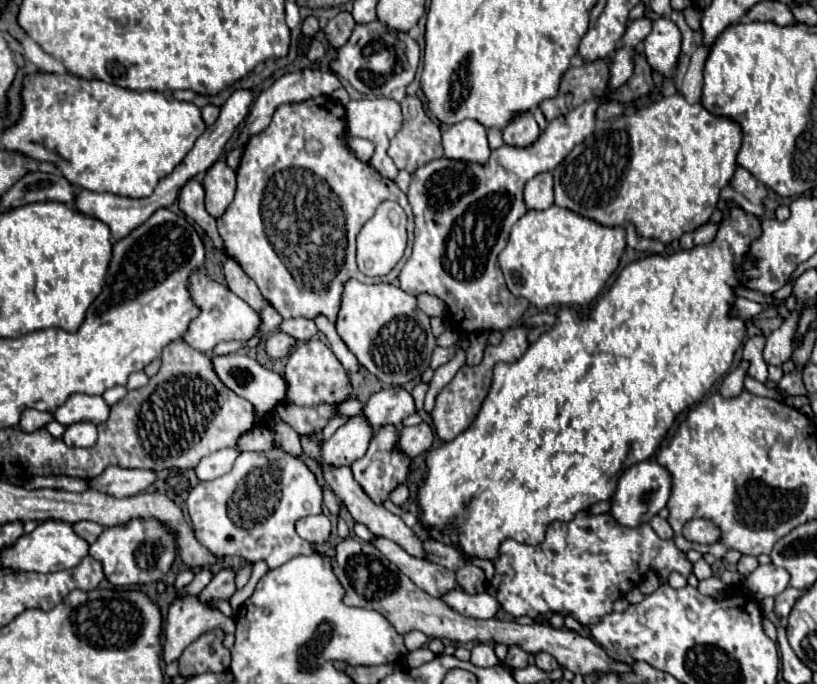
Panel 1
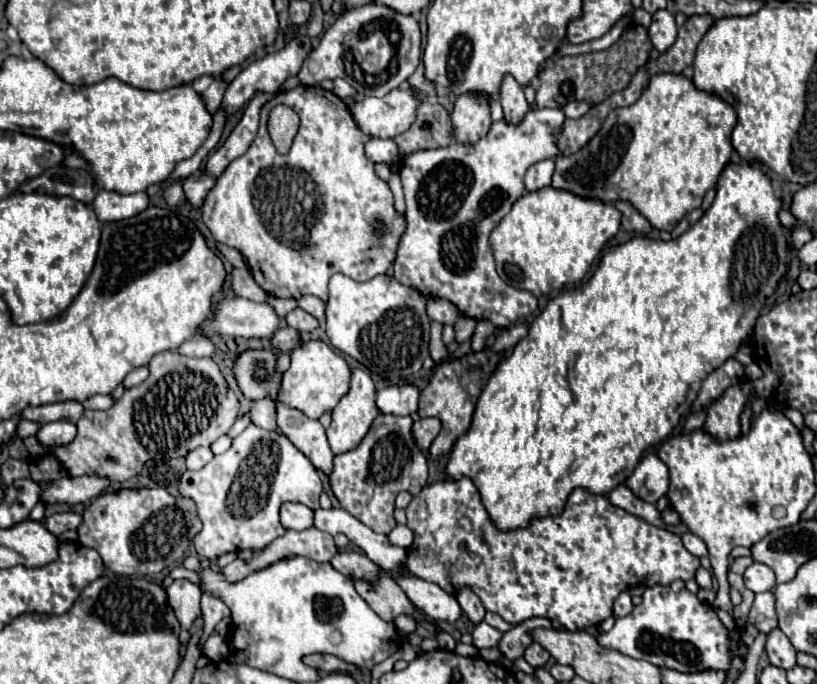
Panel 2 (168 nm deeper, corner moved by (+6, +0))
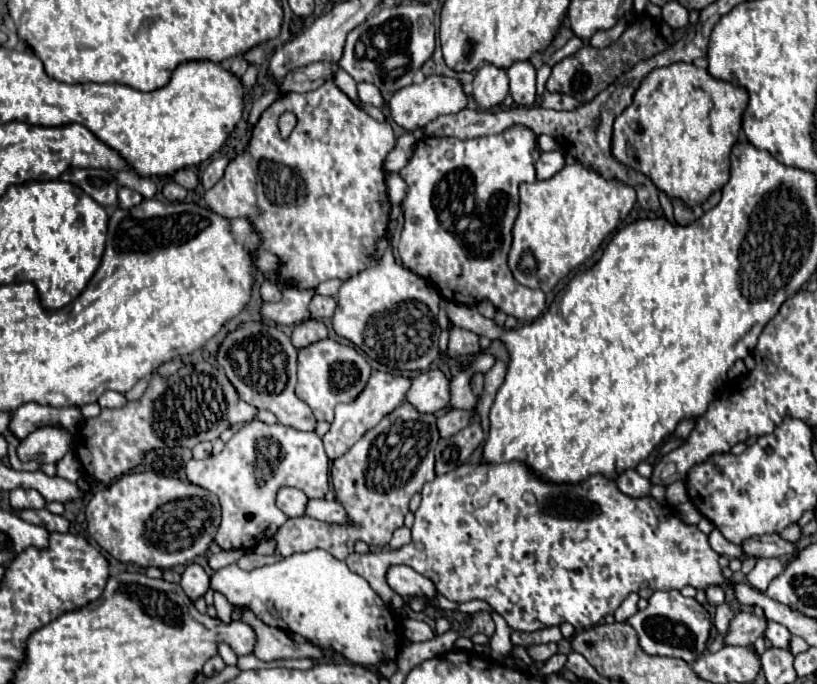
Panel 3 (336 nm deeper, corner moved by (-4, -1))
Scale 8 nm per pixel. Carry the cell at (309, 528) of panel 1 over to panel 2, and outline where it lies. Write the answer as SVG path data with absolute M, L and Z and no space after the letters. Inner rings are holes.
M283 503L279 509L281 515L281 525L285 529L295 529L295 531L303 531L313 527L313 511L301 503Z

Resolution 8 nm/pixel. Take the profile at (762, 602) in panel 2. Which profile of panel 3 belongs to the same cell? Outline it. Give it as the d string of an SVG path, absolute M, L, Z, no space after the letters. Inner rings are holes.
M739 612L731 620L731 628L729 628L725 642L735 644L735 646L751 646L759 636L765 634L765 630L767 630L765 616L757 616L751 612Z

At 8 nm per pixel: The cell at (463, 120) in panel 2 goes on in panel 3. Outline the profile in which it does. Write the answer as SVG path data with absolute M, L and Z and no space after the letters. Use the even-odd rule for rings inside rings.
M483 64L475 72L473 80L473 98L479 108L483 110L499 110L505 96L509 94L509 80L507 72L495 68L491 64Z

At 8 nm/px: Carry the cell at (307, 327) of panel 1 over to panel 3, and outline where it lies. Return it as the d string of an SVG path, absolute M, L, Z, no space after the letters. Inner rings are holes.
M313 296L311 304L309 304L309 314L313 320L325 320L333 316L335 310L335 298L327 298L327 296Z

